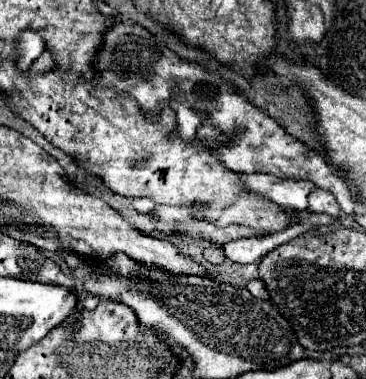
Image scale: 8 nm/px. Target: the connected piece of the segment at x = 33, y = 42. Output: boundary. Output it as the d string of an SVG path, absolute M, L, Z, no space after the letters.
M24 31L20 33L20 41L18 41L18 71L28 71L30 65L40 57L40 53L44 51L44 41L36 31Z

